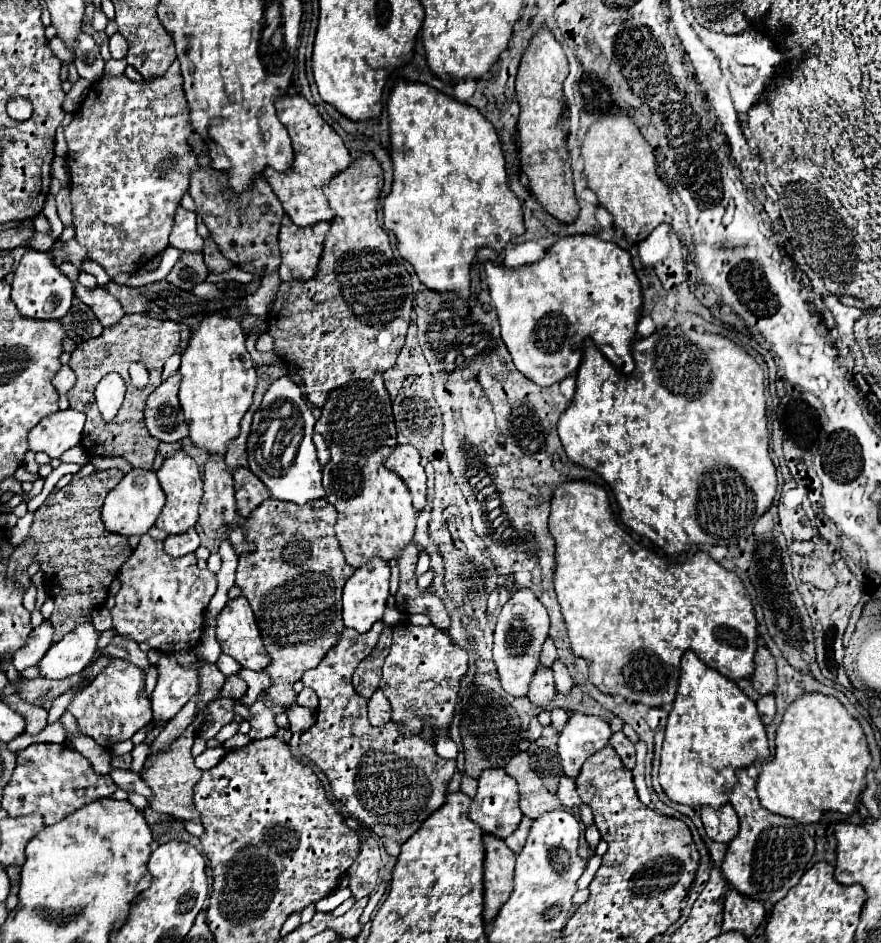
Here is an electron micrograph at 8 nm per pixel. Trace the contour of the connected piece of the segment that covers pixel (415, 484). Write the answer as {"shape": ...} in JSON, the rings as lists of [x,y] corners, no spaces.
{"shape":[[[396,446],[390,458],[386,460],[386,468],[394,470],[412,494],[414,508],[424,508],[426,502],[426,474],[420,464],[420,452],[414,446]]]}

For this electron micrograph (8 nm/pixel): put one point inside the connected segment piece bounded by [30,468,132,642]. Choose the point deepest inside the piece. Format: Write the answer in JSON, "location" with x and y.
{"location":[80,558]}

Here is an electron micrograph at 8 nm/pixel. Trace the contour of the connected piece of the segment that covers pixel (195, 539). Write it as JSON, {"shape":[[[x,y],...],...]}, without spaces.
{"shape":[[[190,528],[186,530],[184,534],[172,534],[164,540],[164,548],[170,556],[178,558],[178,556],[184,556],[184,554],[190,554],[194,552],[196,548],[200,546],[200,536],[196,532],[196,528]]]}

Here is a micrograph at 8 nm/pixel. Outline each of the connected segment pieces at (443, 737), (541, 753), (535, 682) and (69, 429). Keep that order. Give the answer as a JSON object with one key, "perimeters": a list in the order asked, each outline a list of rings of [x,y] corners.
{"perimeters":[[[[442,730],[442,732],[436,736],[435,750],[442,758],[456,759],[458,748],[450,737],[450,732],[448,732],[448,730]]],[[[548,724],[548,726],[544,726],[542,736],[538,740],[532,740],[530,748],[528,748],[528,756],[530,756],[532,768],[544,780],[546,788],[552,794],[558,788],[558,778],[564,774],[562,766],[558,762],[556,742],[558,742],[558,732],[552,728],[552,724]]],[[[538,666],[538,670],[532,676],[530,688],[528,688],[528,698],[532,704],[546,708],[546,704],[554,698],[554,678],[552,678],[552,670],[548,666]]],[[[72,408],[58,410],[44,418],[28,434],[28,446],[34,454],[46,452],[50,458],[60,458],[66,450],[80,444],[86,416]]]]}

